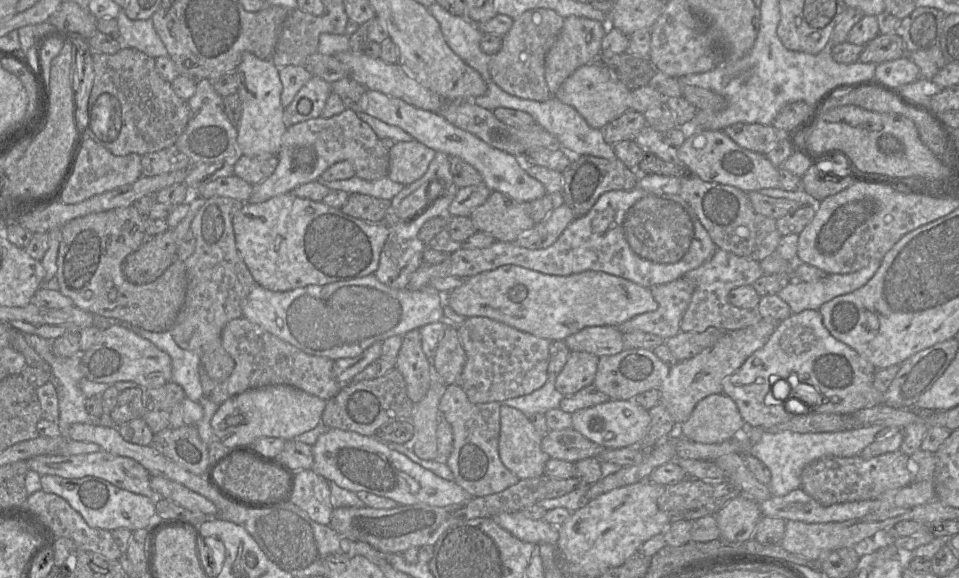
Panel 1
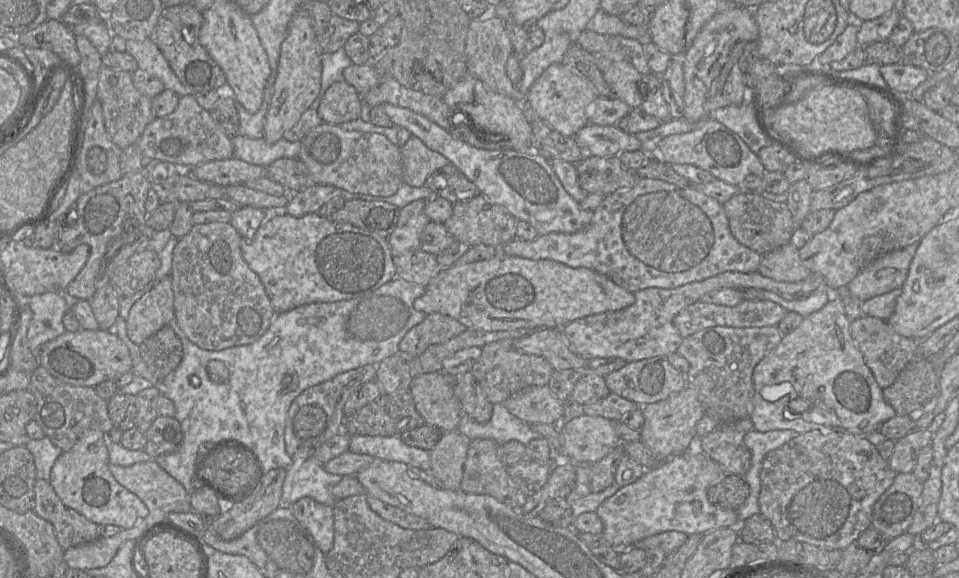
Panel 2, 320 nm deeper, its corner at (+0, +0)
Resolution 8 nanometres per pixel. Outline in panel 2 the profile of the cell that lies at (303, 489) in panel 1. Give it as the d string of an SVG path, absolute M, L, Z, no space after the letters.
M302 497L291 505L295 518L310 532L320 550L326 554L334 538L332 506L311 497Z

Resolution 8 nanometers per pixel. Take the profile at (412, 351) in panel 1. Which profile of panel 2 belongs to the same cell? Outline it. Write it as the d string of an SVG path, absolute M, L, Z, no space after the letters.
M439 313L427 314L399 343L399 353L408 360L418 357L427 347L450 340L467 328L459 321Z

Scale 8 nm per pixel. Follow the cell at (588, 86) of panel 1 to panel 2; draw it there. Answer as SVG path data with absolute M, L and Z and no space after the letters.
M552 64L533 83L527 100L538 118L566 137L575 134L589 123L589 111L598 98L593 85L582 75L562 64Z

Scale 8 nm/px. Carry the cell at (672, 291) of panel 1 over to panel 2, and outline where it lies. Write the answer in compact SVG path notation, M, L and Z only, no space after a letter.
M723 272L702 281L692 282L673 289L646 288L633 293L635 302L619 311L586 316L568 323L562 328L571 350L590 361L594 358L616 357L627 363L666 357L675 353L682 341L673 324L674 317L685 307L699 301L706 293L723 288L756 288L773 292L785 300L796 300L808 296L819 288L824 288L822 277L811 274L798 282L781 282L751 273Z

